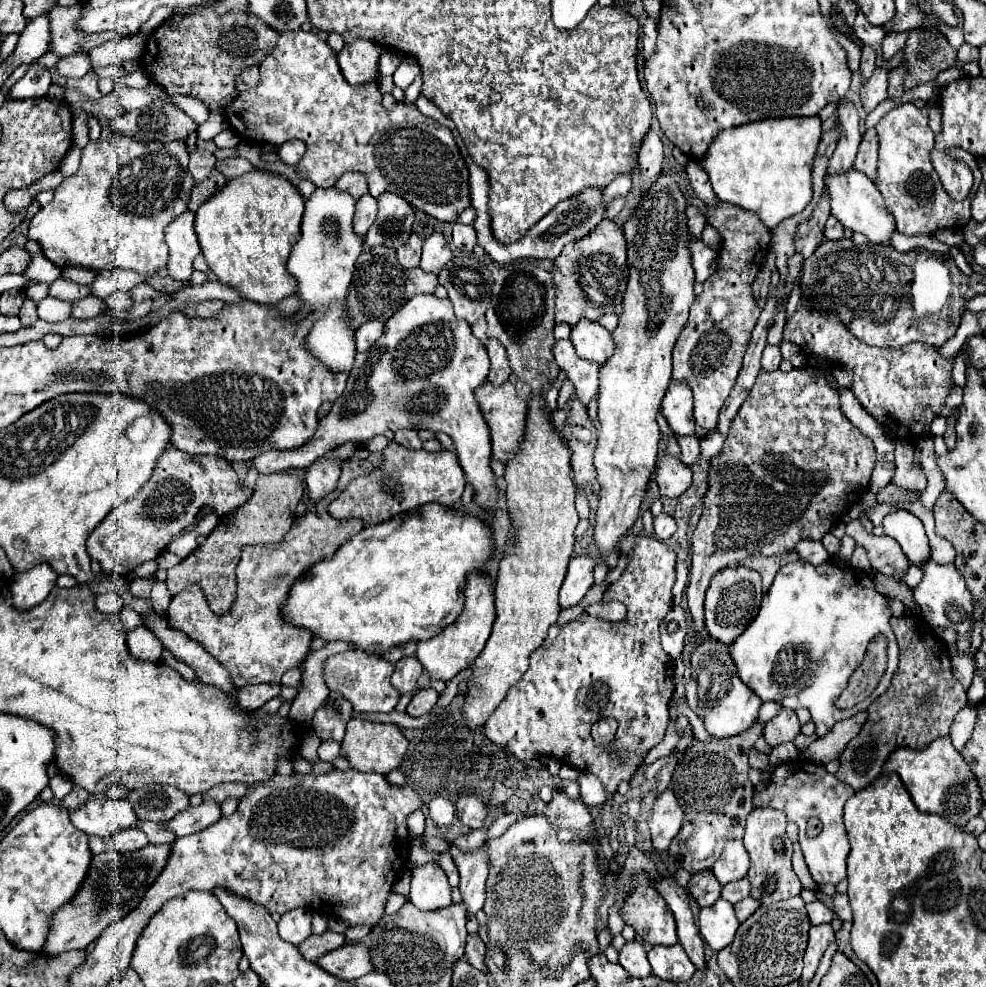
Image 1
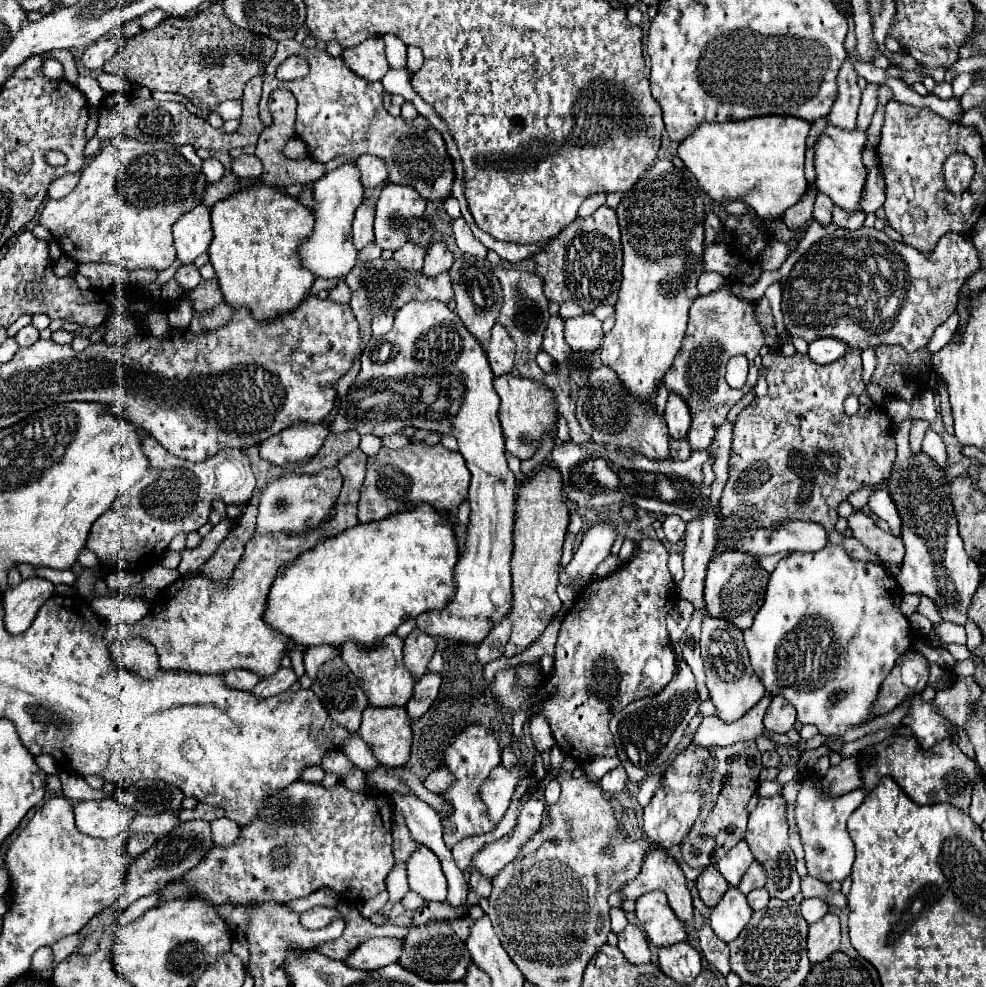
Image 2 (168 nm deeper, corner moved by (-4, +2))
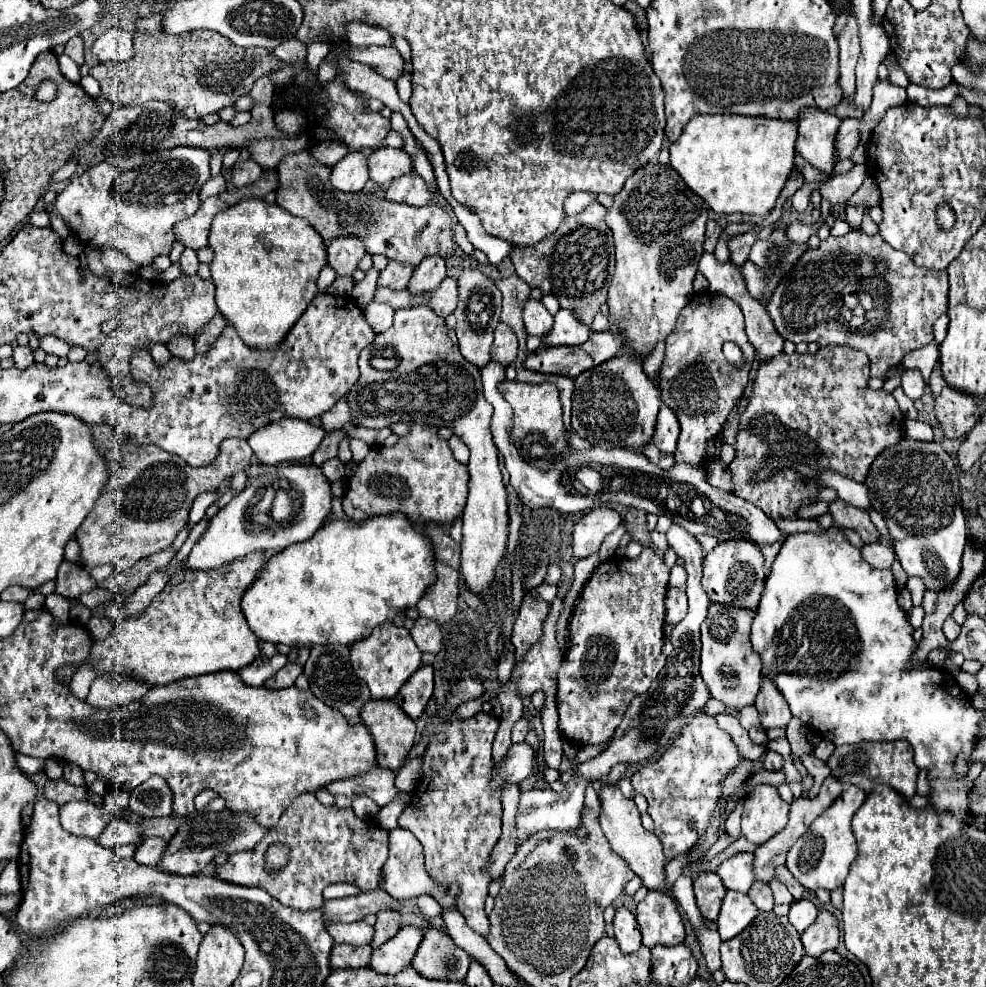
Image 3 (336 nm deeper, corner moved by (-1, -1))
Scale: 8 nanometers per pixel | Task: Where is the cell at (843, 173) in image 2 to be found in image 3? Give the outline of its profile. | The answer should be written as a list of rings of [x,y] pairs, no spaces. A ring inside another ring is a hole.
[[[803,108],[797,112],[797,144],[795,150],[815,168],[825,172],[825,180],[833,178],[835,166],[835,134],[841,124],[837,116],[831,112],[823,112],[819,108]]]

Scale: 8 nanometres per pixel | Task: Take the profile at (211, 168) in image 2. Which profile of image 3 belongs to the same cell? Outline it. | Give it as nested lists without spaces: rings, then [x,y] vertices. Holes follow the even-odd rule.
[[[219,174],[219,176],[215,176],[215,178],[209,178],[209,180],[203,184],[203,188],[201,188],[201,192],[199,192],[199,198],[205,200],[205,198],[209,198],[209,196],[217,196],[217,194],[223,192],[223,190],[225,190],[225,178]]]

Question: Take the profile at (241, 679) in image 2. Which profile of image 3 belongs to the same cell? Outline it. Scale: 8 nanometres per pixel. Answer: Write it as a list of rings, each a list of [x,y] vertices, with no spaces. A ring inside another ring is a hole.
[[[261,654],[251,664],[247,664],[245,668],[241,668],[239,676],[249,686],[263,686],[265,680],[269,680],[275,672],[279,672],[287,662],[289,662],[287,656],[281,656],[281,654],[271,656],[271,658],[265,656],[265,654]]]

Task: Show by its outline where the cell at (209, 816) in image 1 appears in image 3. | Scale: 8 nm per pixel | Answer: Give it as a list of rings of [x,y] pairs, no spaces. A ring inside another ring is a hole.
[[[113,818],[103,834],[97,838],[103,848],[117,848],[123,844],[137,844],[137,824],[125,824],[121,818]]]

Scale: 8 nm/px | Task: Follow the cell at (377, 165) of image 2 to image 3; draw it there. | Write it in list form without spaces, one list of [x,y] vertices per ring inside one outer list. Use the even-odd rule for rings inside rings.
[[[381,148],[369,156],[369,174],[377,184],[391,182],[409,172],[413,172],[413,160],[405,150]]]

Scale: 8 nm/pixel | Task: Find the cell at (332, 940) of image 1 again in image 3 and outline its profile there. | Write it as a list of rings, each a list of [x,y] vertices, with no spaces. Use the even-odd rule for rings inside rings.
[[[341,944],[341,946],[333,946],[331,952],[331,968],[333,970],[359,970],[359,968],[367,968],[369,960],[371,960],[371,946],[365,944],[361,948],[357,946],[349,946],[349,944]]]

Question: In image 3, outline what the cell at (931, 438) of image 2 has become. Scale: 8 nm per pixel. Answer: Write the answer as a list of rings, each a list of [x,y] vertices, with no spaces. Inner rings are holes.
[[[905,420],[905,434],[913,440],[933,440],[933,428],[921,420]]]

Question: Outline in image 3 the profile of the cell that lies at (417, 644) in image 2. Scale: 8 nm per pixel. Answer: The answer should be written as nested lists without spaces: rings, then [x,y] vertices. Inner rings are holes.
[[[417,618],[415,626],[411,630],[411,636],[417,646],[421,646],[421,652],[433,652],[437,654],[441,650],[441,626],[437,626],[429,618]]]

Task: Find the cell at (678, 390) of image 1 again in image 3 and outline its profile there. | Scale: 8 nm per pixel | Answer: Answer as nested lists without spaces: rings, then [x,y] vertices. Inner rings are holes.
[[[661,404],[659,416],[657,416],[657,426],[651,442],[663,452],[663,454],[673,454],[679,438],[679,422],[677,416],[673,414],[671,408]]]

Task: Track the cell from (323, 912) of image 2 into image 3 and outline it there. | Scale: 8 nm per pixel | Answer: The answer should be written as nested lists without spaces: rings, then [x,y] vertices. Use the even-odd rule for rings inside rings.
[[[371,890],[363,892],[359,896],[347,896],[347,898],[335,898],[323,902],[323,916],[329,920],[341,920],[341,922],[355,922],[363,920],[367,914],[377,914],[381,910],[399,910],[407,902],[395,900],[385,890]]]

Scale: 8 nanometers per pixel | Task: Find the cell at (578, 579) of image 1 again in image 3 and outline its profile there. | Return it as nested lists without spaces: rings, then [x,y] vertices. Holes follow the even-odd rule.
[[[597,506],[589,510],[573,528],[573,552],[577,558],[587,558],[597,552],[603,538],[621,524],[617,510],[609,506]]]

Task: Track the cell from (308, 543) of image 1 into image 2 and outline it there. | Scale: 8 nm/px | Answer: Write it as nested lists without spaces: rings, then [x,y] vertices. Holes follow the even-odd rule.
[[[354,449],[338,463],[344,485],[334,505],[334,517],[328,519],[320,529],[304,531],[300,535],[254,535],[246,543],[244,555],[226,589],[216,587],[202,575],[186,575],[162,589],[156,595],[148,615],[134,625],[134,635],[148,639],[158,649],[160,667],[192,673],[224,673],[230,669],[246,669],[262,679],[272,677],[280,669],[282,657],[288,653],[290,639],[264,621],[270,587],[284,565],[298,559],[304,551],[314,549],[318,541],[336,537],[342,531],[358,525],[356,503],[360,485],[364,483],[366,465],[368,455],[362,449]]]

